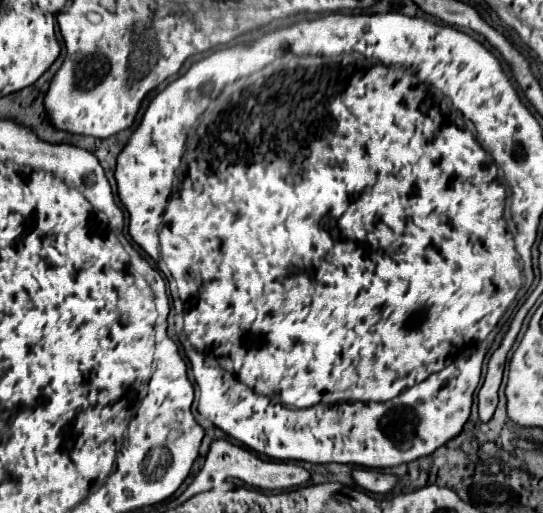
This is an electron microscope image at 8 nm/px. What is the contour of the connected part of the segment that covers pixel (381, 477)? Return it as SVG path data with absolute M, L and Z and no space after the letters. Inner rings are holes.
M354 468L352 470L352 478L354 482L368 490L368 492L376 492L376 494L386 494L396 486L396 476L392 474L384 474L384 472L376 472L376 470L362 470L362 468Z

